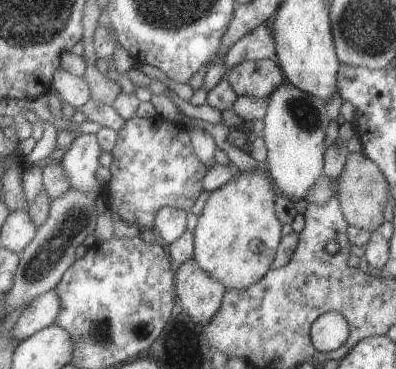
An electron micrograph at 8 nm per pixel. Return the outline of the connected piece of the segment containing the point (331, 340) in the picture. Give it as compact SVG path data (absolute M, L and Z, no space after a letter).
M339 312L324 313L312 323L310 336L316 350L335 351L349 337L348 321Z

